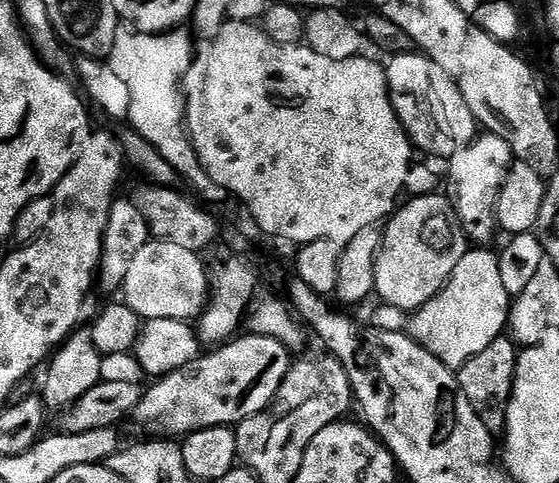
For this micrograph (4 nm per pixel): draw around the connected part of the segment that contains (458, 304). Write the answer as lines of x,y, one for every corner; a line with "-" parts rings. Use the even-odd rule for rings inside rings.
489,248
468,249
439,294
435,298
429,299
423,307
408,317
409,337
415,342
419,342
429,353
435,354
444,365
454,370
459,370
480,351
487,350
491,346
491,342
497,340
508,327
511,298
507,294
499,271
500,257
491,251
493,250

